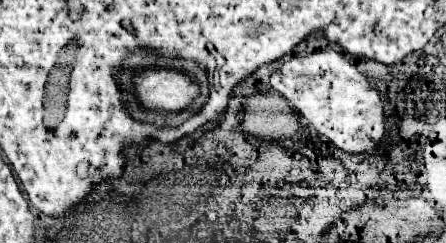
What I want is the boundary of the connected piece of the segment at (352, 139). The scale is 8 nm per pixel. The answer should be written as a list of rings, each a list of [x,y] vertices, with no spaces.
[[[331,46],[307,56],[291,56],[271,74],[269,84],[273,90],[283,94],[319,134],[327,136],[329,142],[345,152],[375,154],[379,144],[385,140],[383,102],[379,92],[371,88],[367,78]]]

